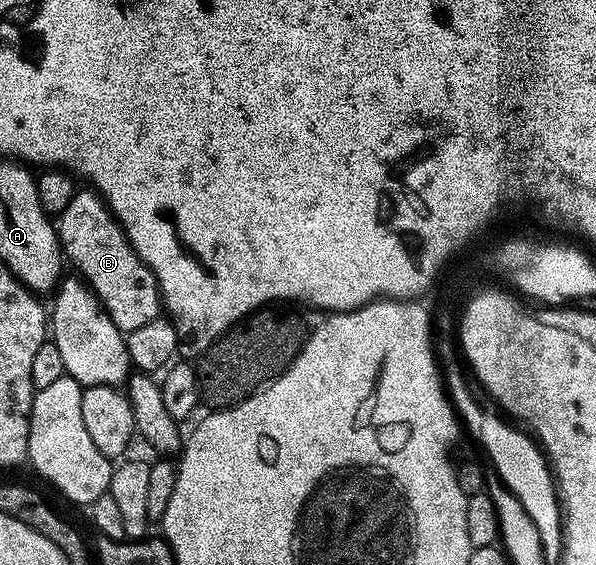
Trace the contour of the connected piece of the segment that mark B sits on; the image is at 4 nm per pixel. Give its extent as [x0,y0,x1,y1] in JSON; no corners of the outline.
[57,190,161,333]

